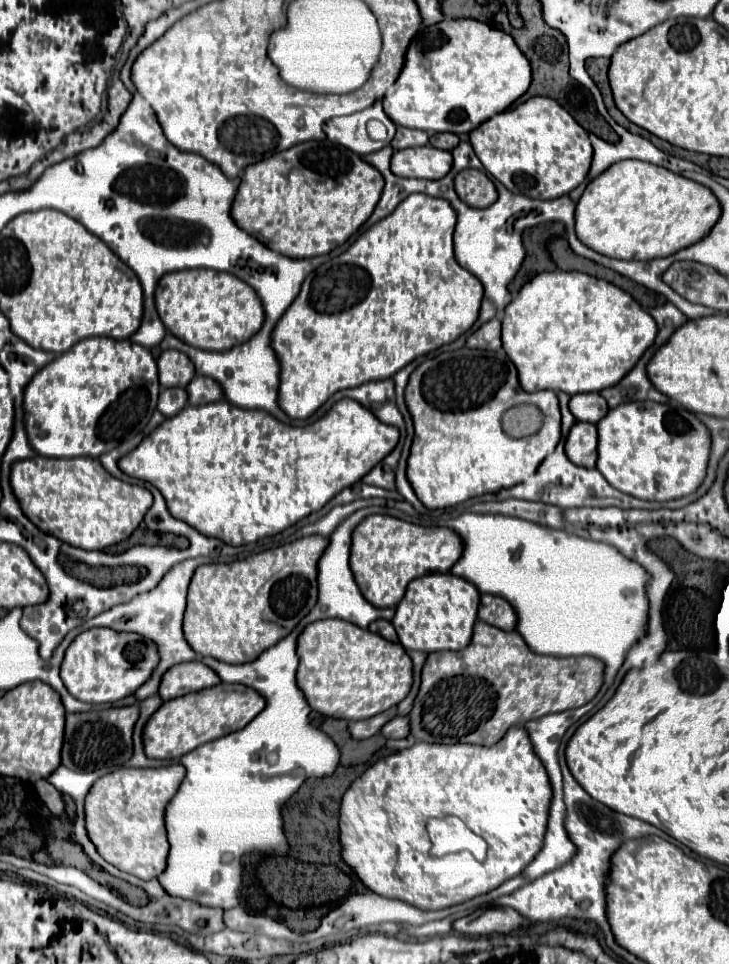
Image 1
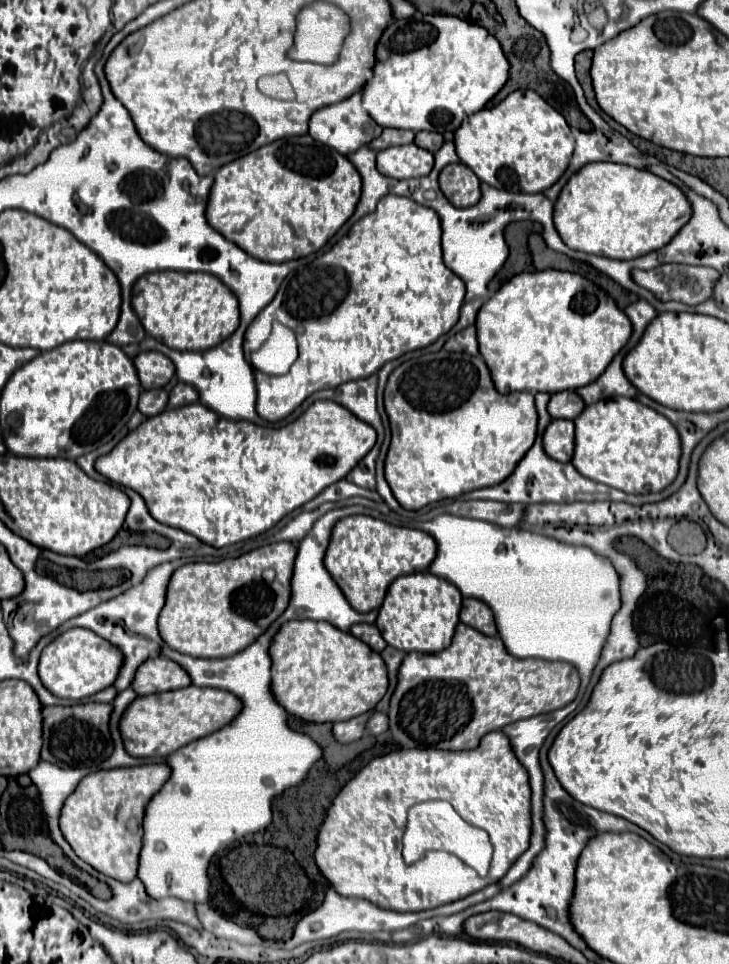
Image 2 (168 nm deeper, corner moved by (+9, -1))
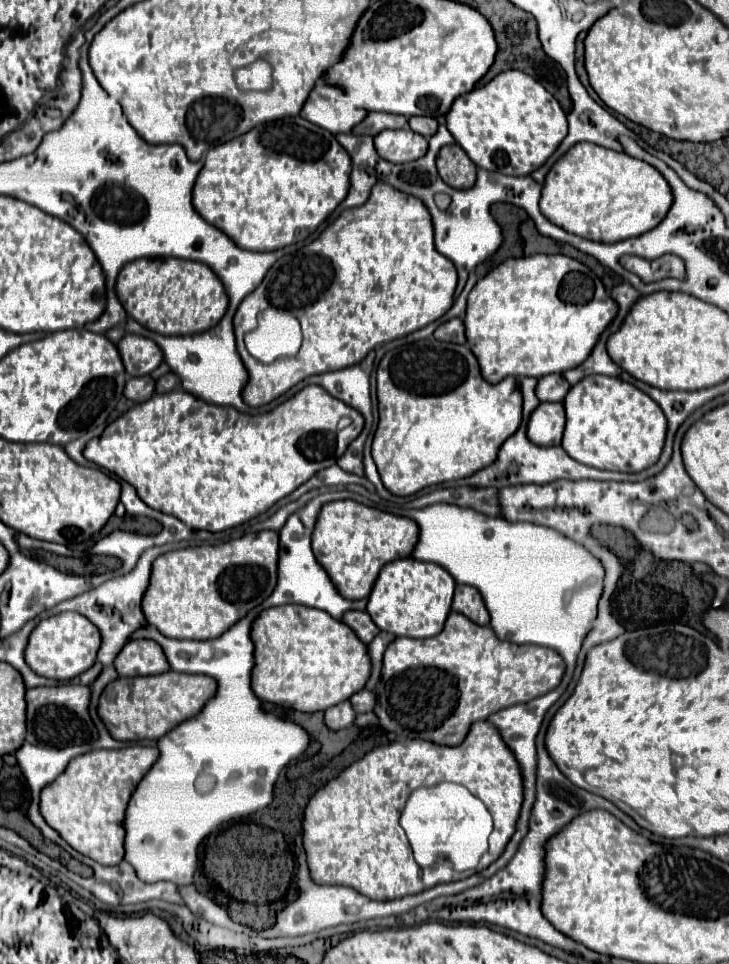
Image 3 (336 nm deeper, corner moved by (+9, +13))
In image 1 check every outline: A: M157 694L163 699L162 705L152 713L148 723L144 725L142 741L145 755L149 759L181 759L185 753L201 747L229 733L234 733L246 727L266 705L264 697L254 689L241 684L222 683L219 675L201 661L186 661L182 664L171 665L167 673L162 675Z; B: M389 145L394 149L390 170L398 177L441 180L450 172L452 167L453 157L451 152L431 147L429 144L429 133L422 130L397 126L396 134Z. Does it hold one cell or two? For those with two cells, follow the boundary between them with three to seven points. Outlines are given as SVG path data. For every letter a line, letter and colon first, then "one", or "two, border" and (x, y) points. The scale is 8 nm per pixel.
A: two, border (220, 681), (218, 684), (186, 692), (163, 701)
B: two, border (428, 144), (411, 146), (394, 150)

